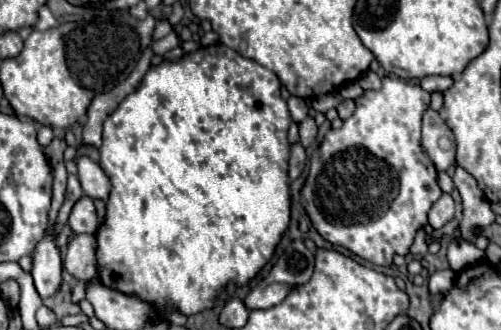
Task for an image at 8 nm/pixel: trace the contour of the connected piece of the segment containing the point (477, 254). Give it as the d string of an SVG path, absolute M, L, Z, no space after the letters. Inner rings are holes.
M455 237L447 249L447 259L453 271L461 271L481 259L485 259L485 251L479 251L473 243L463 241L461 237Z

